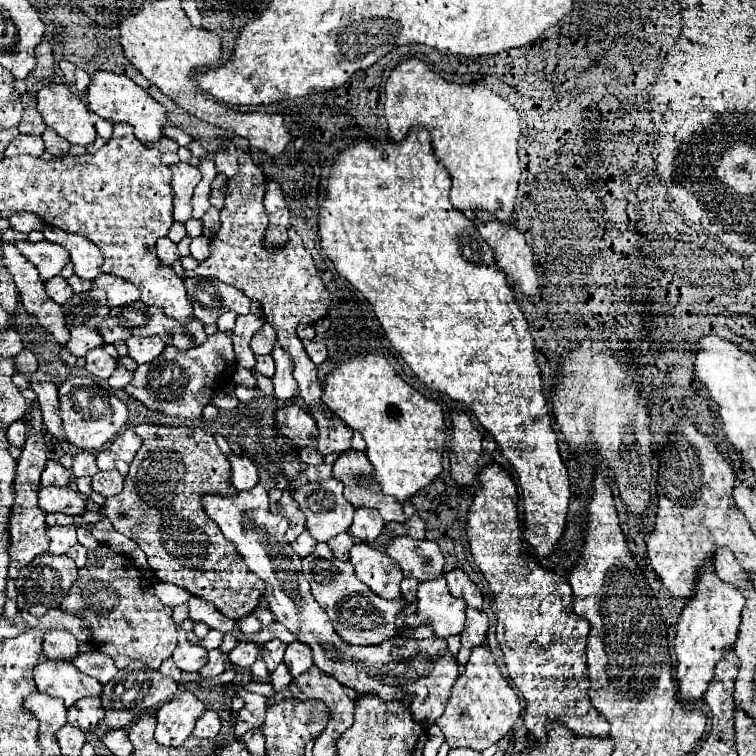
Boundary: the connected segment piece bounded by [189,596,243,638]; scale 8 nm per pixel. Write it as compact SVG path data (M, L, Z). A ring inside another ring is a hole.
M195 596L189 598L189 618L193 622L205 622L209 628L219 630L223 634L229 632L229 634L233 634L237 638L243 638L243 634L241 634L235 620L227 620L225 616L219 616L217 608L211 606L209 602L201 600L201 598L195 598Z

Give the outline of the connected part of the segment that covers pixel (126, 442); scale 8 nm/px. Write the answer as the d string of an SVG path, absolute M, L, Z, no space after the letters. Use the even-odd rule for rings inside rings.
M127 428L123 434L115 438L115 442L109 448L97 454L97 468L99 470L117 470L123 476L127 476L129 464L133 462L139 448L141 448L141 438L131 428Z

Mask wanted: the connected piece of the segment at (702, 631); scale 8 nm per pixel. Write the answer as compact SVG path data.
M703 570L697 578L697 592L685 604L677 622L675 636L675 652L677 652L677 682L679 694L683 700L697 700L705 694L717 662L723 660L723 652L729 650L739 632L741 608L745 606L745 598L737 586L721 582L715 572Z

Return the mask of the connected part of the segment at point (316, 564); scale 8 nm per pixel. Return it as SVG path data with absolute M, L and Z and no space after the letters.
M317 544L317 550L303 558L303 576L311 584L311 594L319 602L319 606L329 614L335 624L335 632L347 644L361 646L379 646L387 640L399 638L401 628L395 624L399 610L403 608L403 598L383 600L369 586L365 586L353 570L351 562L339 562L327 544Z

